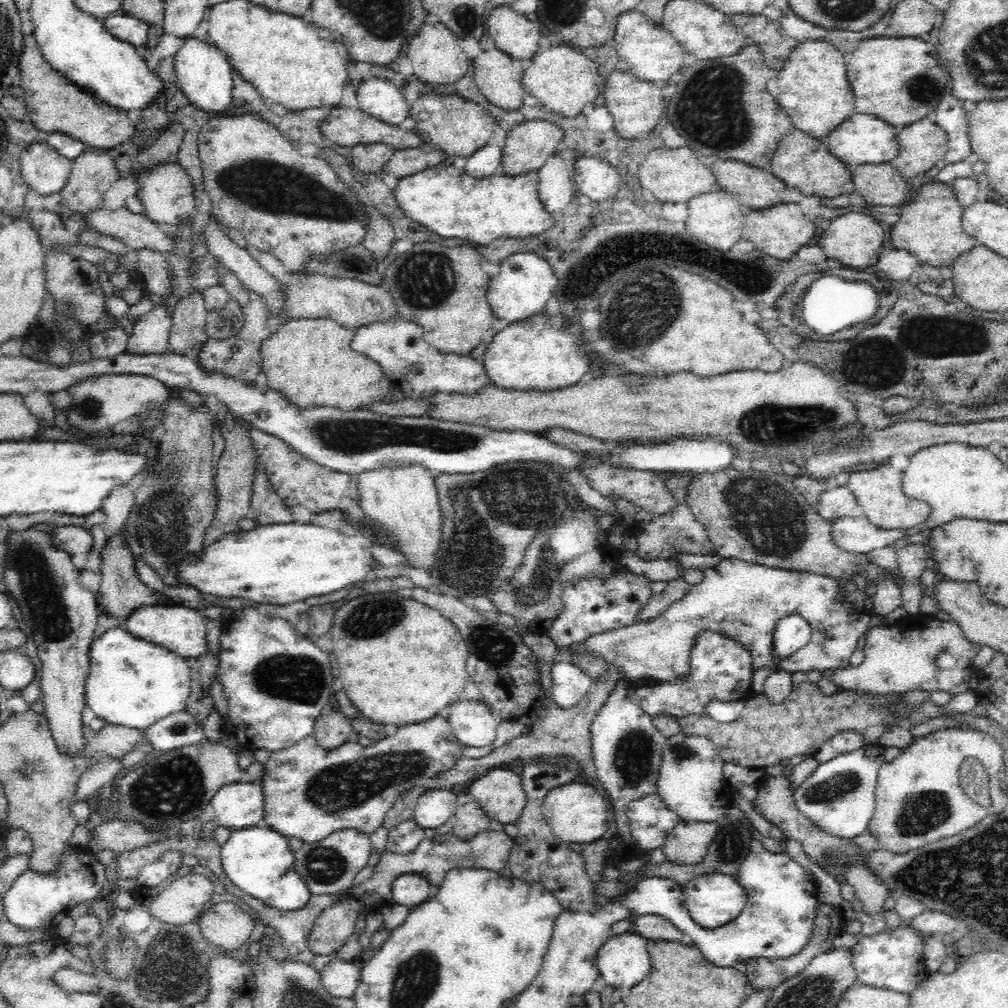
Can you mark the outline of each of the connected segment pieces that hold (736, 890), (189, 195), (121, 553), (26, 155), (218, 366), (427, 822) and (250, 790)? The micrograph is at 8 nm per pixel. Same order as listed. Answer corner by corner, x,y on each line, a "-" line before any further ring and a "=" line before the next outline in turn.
705,874
690,879
683,887
684,905
692,920
705,929
720,928
733,921
747,904
747,897
737,879
726,874
=
165,164
156,165
156,168
150,170
148,182
142,184
137,195
146,208
144,215
152,222
178,226
191,220
195,212
195,186
186,167
182,164
=
122,528
108,536
104,540
104,548
100,552
100,588
99,588
99,608
107,615
114,615
124,626
130,612
134,612
136,608
145,606
158,606
168,603
166,599
151,589
149,585
142,583
134,564
136,560
132,558
131,550
123,540
=
40,140
29,144
21,153
19,163
22,178
29,184
29,189
42,196
60,192
68,180
72,166
68,158
=
249,291
249,297
249,303
241,308
242,316
244,317
242,330
227,339
208,339
196,355
198,356
198,361
207,370
225,374
225,377
241,378
241,380
249,382
249,385
256,386
257,377
262,372
259,347
262,341
271,335
271,332
267,325
269,314
266,312
264,299
260,299
260,296
252,291
=
451,789
424,791
416,800
412,814
414,823
422,829
438,829
451,820
457,809
456,793
=
260,782
255,783
232,783
222,785
215,793
211,804
215,810
214,822
216,826
224,826
232,831
256,827
265,815
265,796

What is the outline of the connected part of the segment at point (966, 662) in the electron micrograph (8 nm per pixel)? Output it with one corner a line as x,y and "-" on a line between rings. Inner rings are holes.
935,616
918,617
916,626
906,626
906,630
898,632
900,636
894,636
894,624
887,628
886,626
870,627
868,633
863,639
862,645
865,649
865,659
858,665
848,665
846,668
832,668
823,675
830,678
839,690
850,689
850,691
875,692
876,695
885,695
886,693
898,693
899,695
911,690
924,690
924,692
948,692
951,697
955,694
968,691
968,682
978,670
974,668
974,659
981,646
970,643
958,623
952,620
941,621
-
940,652
946,652
954,658
954,666
950,670
944,670
938,664

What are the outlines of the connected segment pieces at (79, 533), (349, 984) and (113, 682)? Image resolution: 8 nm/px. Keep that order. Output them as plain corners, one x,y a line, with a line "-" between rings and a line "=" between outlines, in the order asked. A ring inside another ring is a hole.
88,525
59,526
52,529
53,543
58,549
70,553
74,568
82,569
92,548
92,535
=
342,959
332,960
321,971
321,974
324,988
333,997
338,998
349,997
352,999
361,980
360,968
357,963
350,963
=
110,628
90,647
90,670
85,704
106,725
136,730
186,708
191,693
187,659
157,644
131,636
124,628

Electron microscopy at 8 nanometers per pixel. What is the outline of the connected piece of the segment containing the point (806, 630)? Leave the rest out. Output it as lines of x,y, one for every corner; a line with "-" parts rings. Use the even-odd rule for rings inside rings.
800,615
780,618
773,635
773,656
787,658
812,641
813,631

